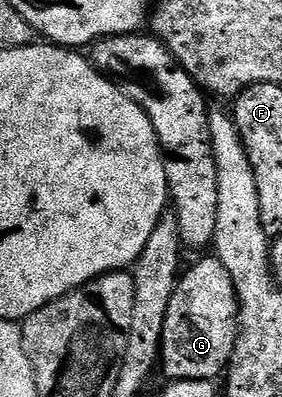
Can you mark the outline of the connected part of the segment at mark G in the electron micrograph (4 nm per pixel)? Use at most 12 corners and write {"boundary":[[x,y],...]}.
{"boundary":[[208,255],[169,299],[161,373],[226,374],[239,334],[229,271]]}

